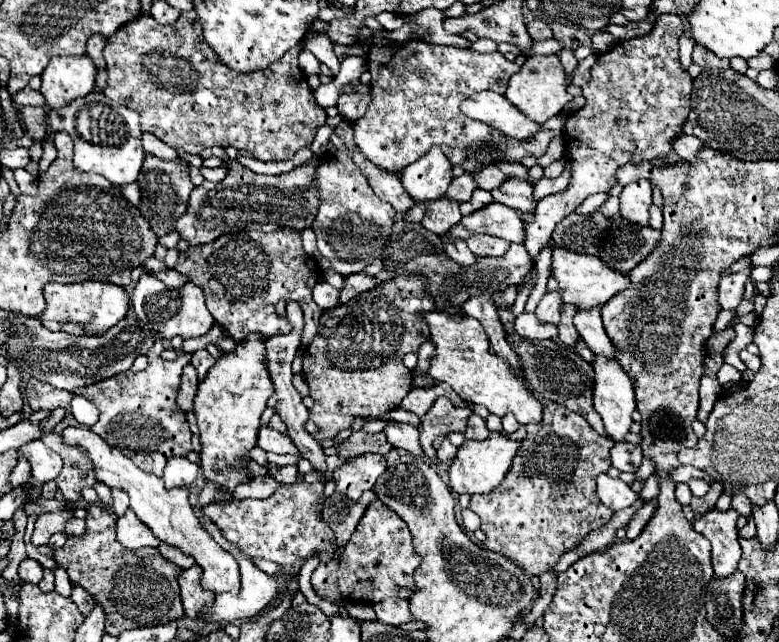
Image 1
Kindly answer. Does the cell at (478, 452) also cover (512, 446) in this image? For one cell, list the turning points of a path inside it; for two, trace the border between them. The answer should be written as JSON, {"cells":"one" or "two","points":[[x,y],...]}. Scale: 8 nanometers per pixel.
{"cells":"one","points":[[495,449]]}

